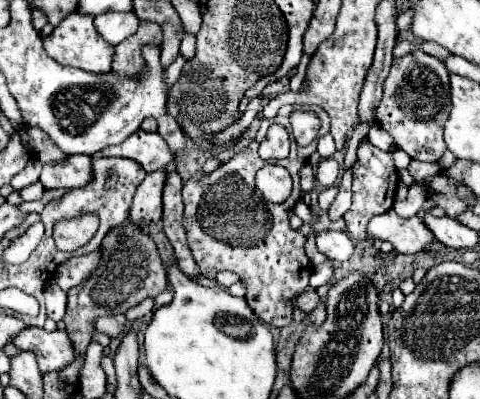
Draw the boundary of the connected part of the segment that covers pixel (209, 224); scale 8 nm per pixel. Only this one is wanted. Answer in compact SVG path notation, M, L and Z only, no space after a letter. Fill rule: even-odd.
M281 106L279 114L273 120L261 120L261 128L255 140L245 150L235 154L229 162L221 164L209 176L199 176L197 172L183 186L183 226L187 230L187 242L195 262L201 268L201 274L207 278L215 278L215 274L221 270L235 272L241 278L241 282L247 284L245 300L249 308L255 312L259 320L275 328L291 324L293 302L309 286L309 276L313 272L311 260L305 254L307 238L289 226L289 208L297 198L301 198L299 168L307 164L309 156L317 148L319 138L315 138L309 146L299 146L293 140L292 128L289 126L289 114L293 110L313 110L321 118L319 134L325 136L329 132L329 116L319 106ZM271 124L285 126L291 140L289 156L285 160L279 160L279 164L283 164L289 170L293 178L293 192L281 204L267 202L255 188L255 174L259 168L267 164L257 154L257 148Z

